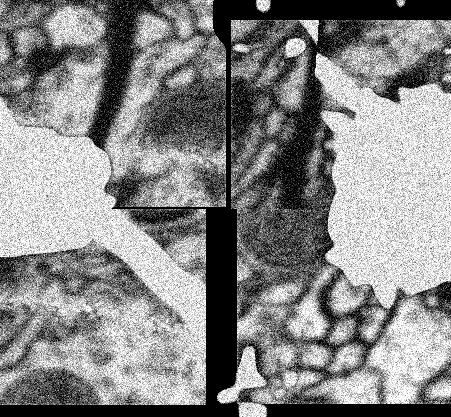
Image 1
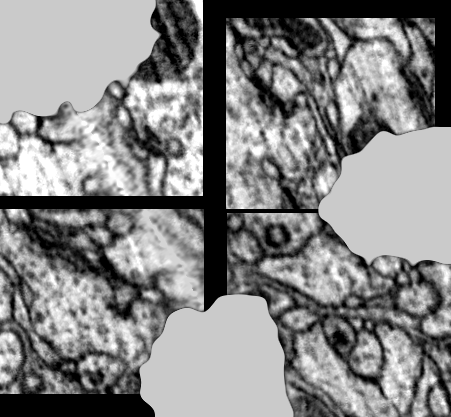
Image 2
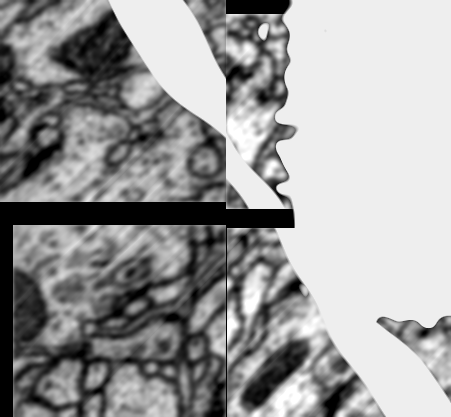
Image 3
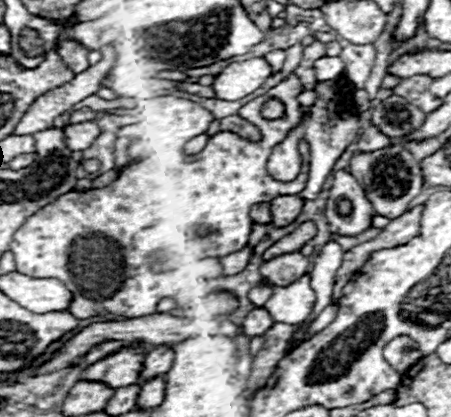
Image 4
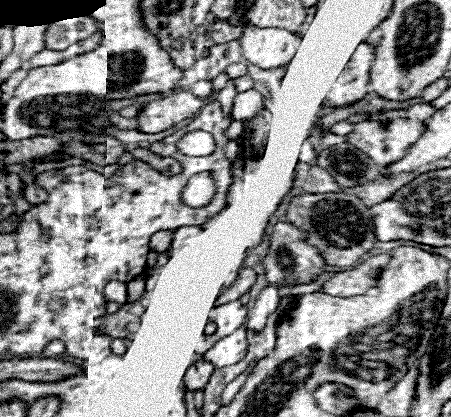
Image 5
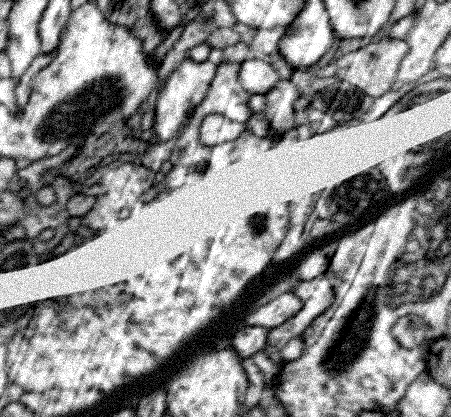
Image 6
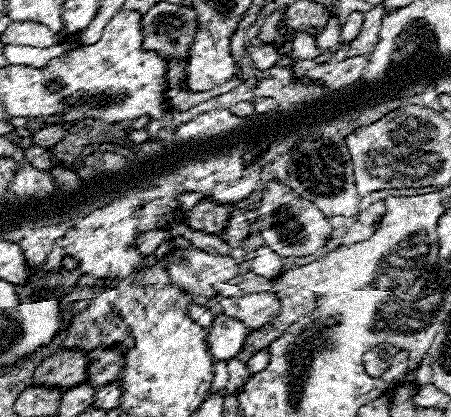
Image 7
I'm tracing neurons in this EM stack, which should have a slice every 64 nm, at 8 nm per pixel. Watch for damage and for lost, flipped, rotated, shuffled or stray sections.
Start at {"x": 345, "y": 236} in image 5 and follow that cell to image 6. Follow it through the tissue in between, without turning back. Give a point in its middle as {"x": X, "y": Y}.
{"x": 358, "y": 196}

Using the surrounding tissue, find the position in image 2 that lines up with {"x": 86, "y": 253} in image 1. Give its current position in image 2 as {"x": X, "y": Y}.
{"x": 340, "y": 120}

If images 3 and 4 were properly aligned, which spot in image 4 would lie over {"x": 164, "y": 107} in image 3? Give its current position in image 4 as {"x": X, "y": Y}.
{"x": 257, "y": 100}

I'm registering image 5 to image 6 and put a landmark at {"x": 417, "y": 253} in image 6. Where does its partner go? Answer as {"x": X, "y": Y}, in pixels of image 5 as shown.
{"x": 380, "y": 339}

